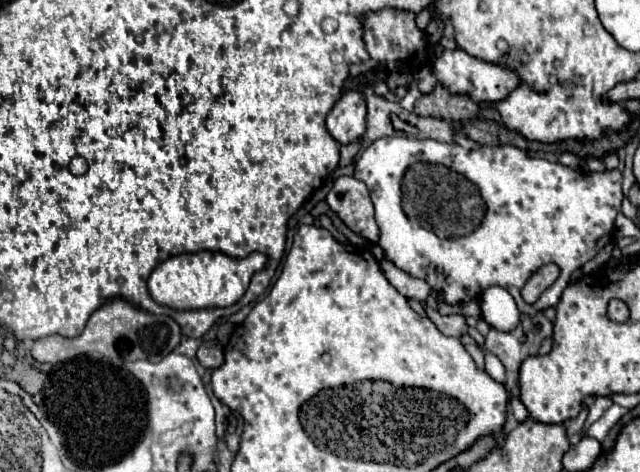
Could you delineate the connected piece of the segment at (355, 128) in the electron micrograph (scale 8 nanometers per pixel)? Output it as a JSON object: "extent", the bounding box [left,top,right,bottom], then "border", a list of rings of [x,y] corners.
{"extent":[326,92,366,144],"border":[[[346,92],[326,118],[328,132],[340,144],[350,144],[366,132],[366,102],[360,92]]]}

